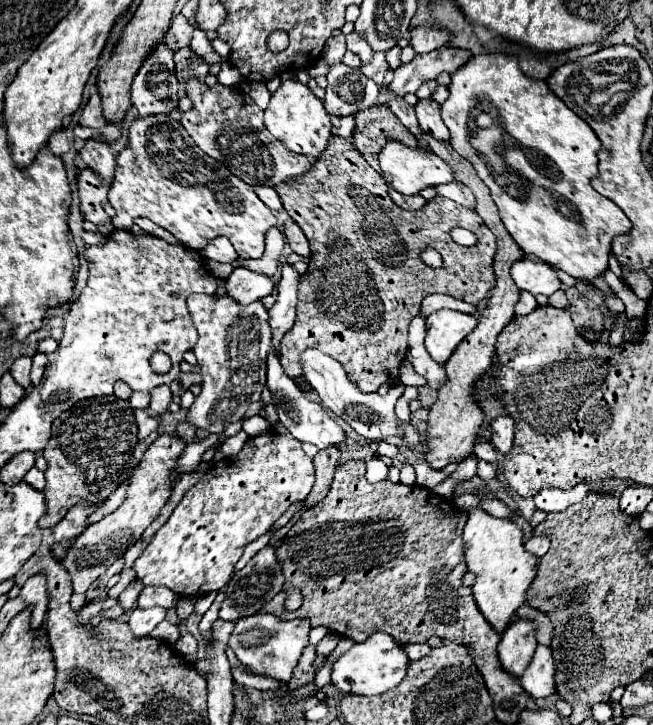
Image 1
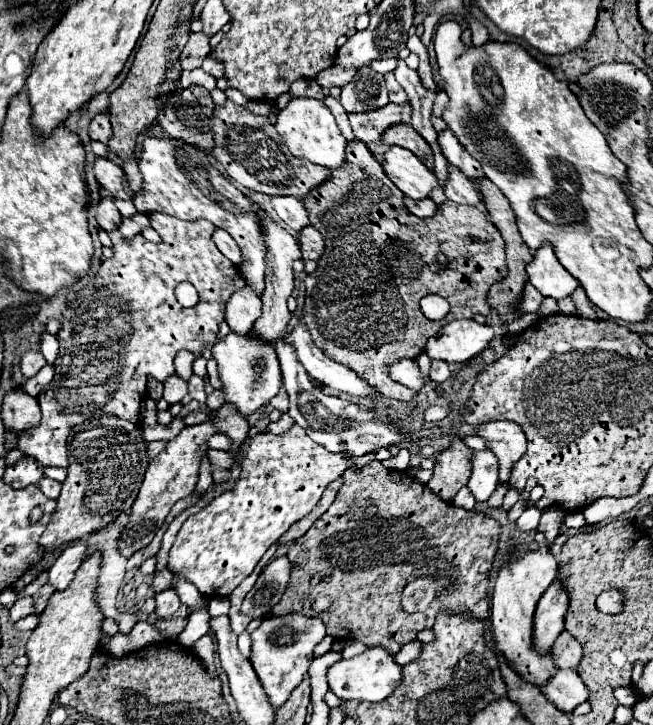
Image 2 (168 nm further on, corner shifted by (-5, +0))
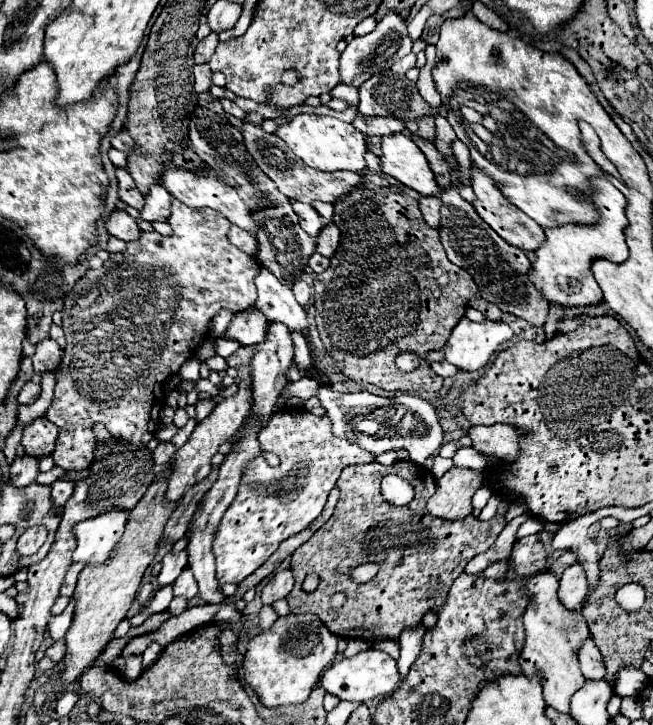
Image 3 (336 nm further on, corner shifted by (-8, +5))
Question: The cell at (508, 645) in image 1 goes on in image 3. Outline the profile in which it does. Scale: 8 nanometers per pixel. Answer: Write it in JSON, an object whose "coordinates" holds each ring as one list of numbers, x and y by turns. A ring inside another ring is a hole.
{"coordinates":[[575,563,563,571,557,593,559,593,559,601,561,601,561,605,565,605,565,609,575,611,581,607,581,603,585,601,585,597,589,593,589,583,587,583,585,571,579,563]]}

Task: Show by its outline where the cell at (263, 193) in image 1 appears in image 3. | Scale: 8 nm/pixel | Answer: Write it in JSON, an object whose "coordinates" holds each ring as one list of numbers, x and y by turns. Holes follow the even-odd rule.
{"coordinates":[[291,201,291,207,293,207,293,211,295,211,297,217,299,217,299,225,301,225,309,235,315,237,315,235,321,231,321,227,323,227,321,215,319,215,309,203]]}

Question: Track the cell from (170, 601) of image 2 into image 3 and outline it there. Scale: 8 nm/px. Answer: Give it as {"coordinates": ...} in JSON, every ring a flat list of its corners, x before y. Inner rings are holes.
{"coordinates":[[185,567,183,573,177,577,177,581,173,583,173,595,177,597,185,597,185,599,193,599,197,595,197,585,195,579,191,577,191,571]]}

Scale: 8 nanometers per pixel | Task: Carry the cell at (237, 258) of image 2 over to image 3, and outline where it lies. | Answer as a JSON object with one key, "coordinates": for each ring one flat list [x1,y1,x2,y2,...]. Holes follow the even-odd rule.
{"coordinates":[[235,225,229,229,227,237,229,237,229,243,231,243,231,245,239,247,239,249,245,251,245,253,253,253,253,251,257,249,257,239,255,239,253,235,249,235,247,231,235,227]]}

